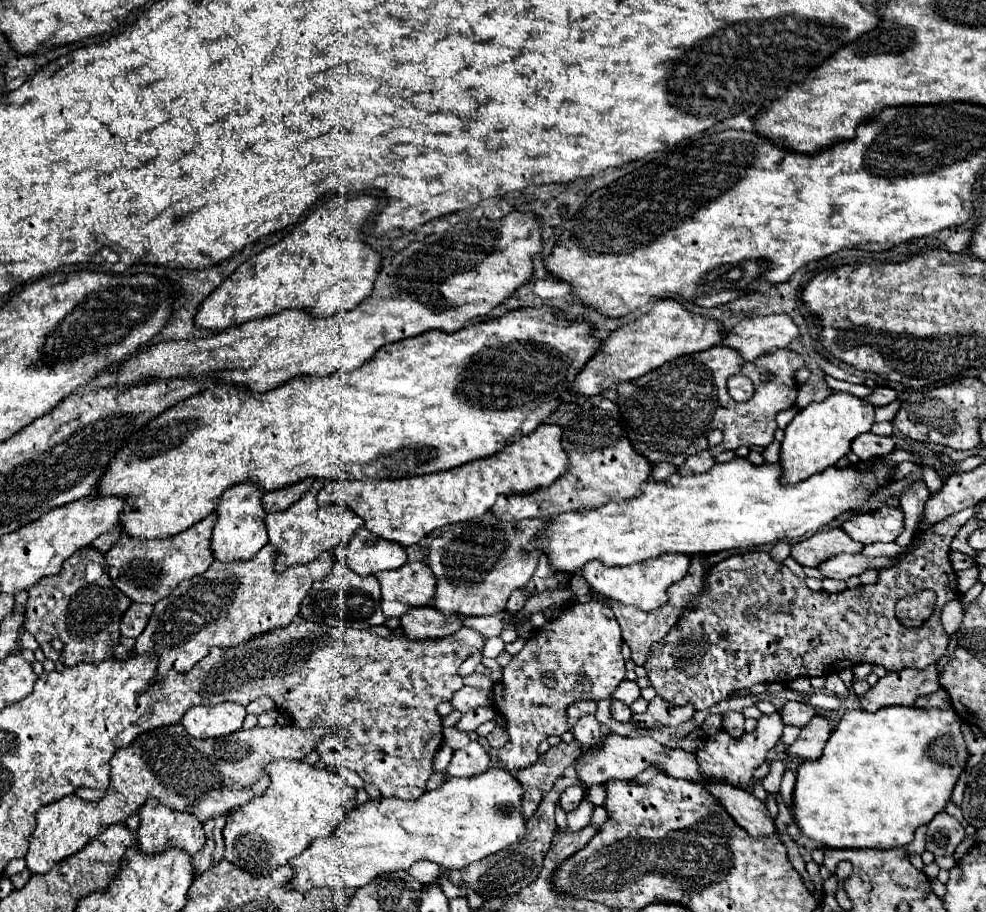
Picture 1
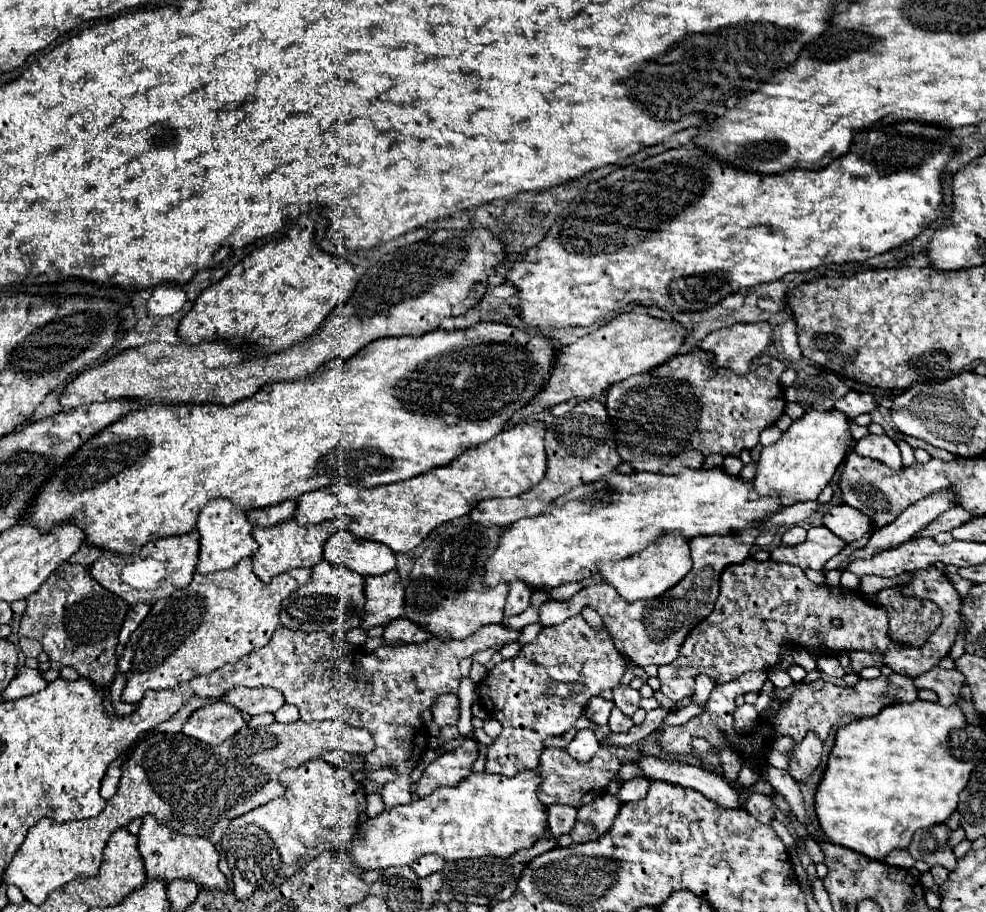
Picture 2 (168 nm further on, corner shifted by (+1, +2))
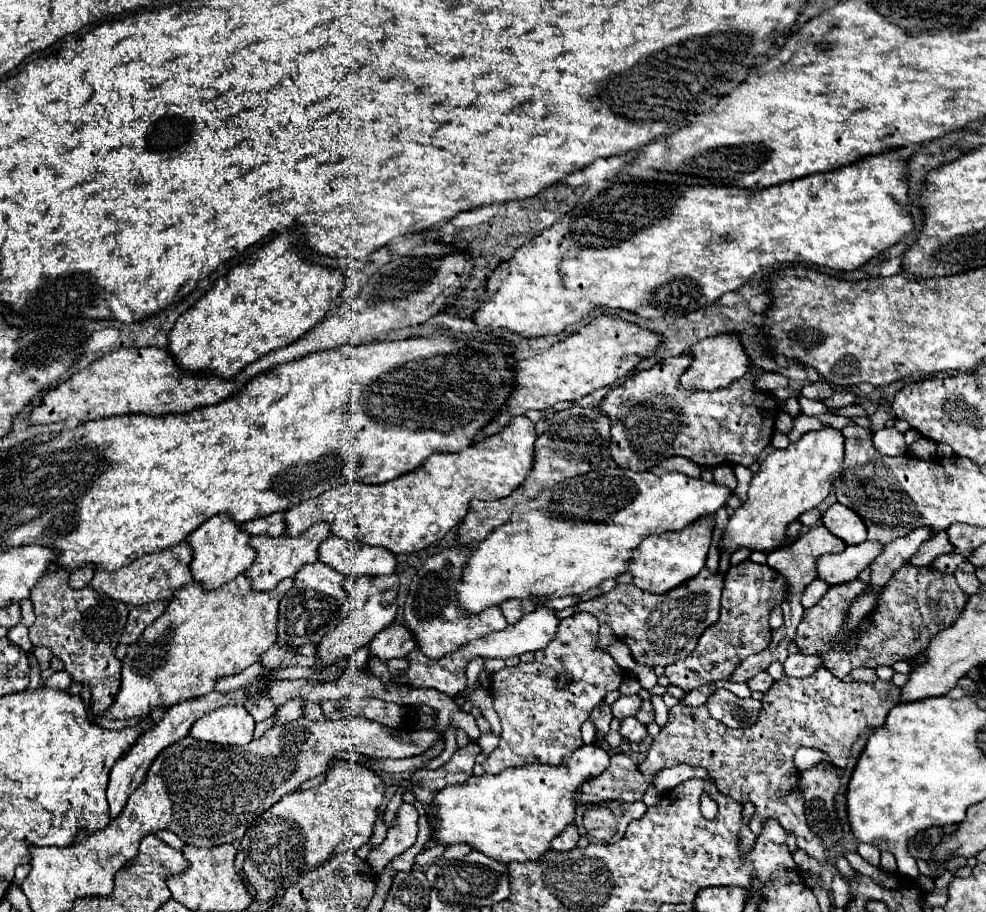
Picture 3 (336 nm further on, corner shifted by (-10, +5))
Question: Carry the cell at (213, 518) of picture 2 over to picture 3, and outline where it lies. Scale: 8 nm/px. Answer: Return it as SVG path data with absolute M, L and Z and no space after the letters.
M219 513L219 515L213 515L211 519L207 519L189 537L189 543L193 547L191 573L193 573L195 581L199 581L205 589L217 589L217 587L225 585L227 581L235 579L239 573L245 573L247 567L251 567L251 563L255 561L255 549L251 549L249 539L251 539L251 535L247 531L243 531L231 519L231 515Z

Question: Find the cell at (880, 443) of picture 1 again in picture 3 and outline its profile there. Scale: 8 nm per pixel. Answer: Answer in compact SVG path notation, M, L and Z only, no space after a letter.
M885 427L881 431L873 433L873 445L881 455L905 455L907 445L903 441L903 435L895 427Z

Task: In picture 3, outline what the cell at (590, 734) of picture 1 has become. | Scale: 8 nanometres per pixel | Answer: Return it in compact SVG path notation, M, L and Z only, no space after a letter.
M589 743L581 745L555 767L527 765L499 775L473 775L461 785L447 785L433 799L435 825L431 825L431 839L435 845L443 847L465 843L503 863L539 859L539 855L551 847L551 839L573 823L577 807L573 793L585 779L603 773L607 763L609 753Z

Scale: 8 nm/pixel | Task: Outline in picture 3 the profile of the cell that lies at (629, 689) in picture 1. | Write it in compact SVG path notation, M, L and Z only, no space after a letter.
M643 701L643 705L641 705L641 709L637 711L637 715L635 715L643 725L647 725L647 723L651 723L653 721L653 717L655 717L655 711L653 711L653 707L651 707L651 701Z

